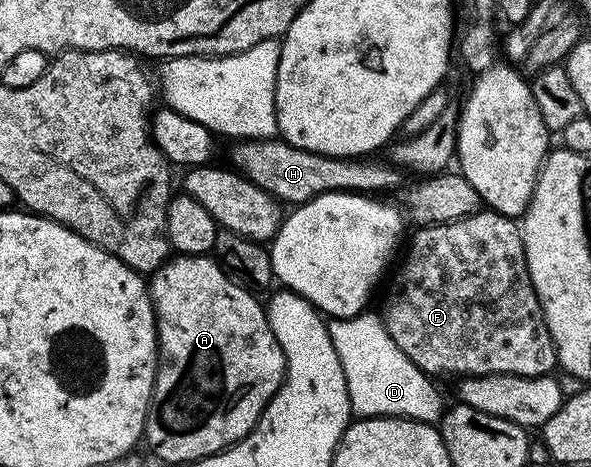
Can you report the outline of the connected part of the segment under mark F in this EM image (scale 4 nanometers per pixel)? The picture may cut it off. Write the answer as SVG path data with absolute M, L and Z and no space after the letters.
M480 208L478 213L470 213L468 217L462 217L456 221L450 221L444 225L425 225L414 230L411 237L411 246L407 249L407 258L399 269L399 274L391 281L391 290L387 293L387 302L383 305L381 316L383 325L389 331L393 343L413 359L413 363L423 373L432 378L439 379L442 373L456 373L456 378L484 377L485 375L517 375L518 377L545 377L554 370L557 365L555 344L549 335L547 320L543 318L543 308L539 302L537 291L531 282L527 256L523 246L523 230L512 218L495 212L494 209Z

